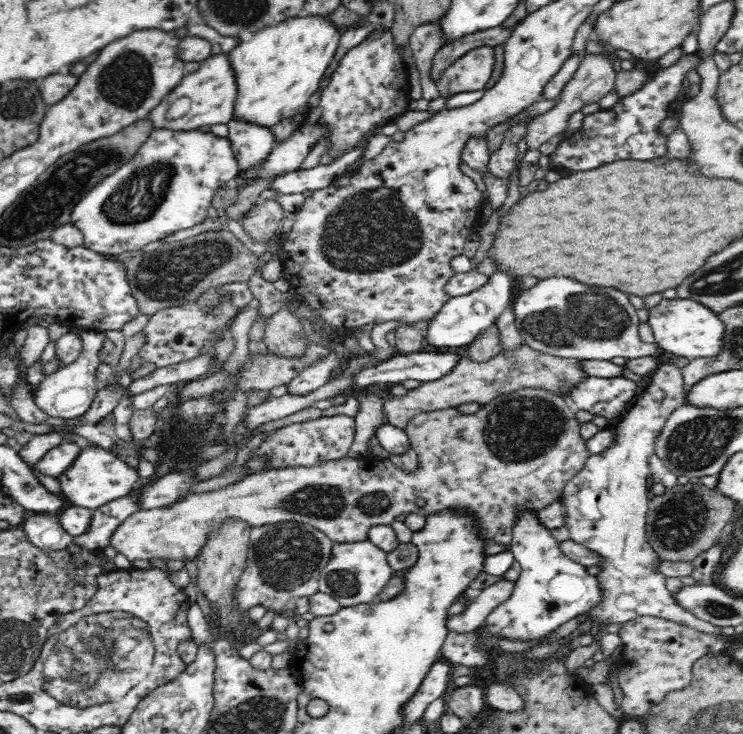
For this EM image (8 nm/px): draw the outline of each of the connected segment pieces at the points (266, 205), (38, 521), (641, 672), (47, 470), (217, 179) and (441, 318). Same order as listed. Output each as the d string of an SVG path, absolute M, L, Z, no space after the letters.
M275 199L258 202L243 218L243 226L258 241L267 241L276 232L285 211Z
M30 515L19 527L31 545L41 550L62 550L71 545L72 536L64 532L56 516Z
M640 616L630 621L622 623L622 628L618 630L618 635L622 639L625 653L616 664L618 664L618 684L622 692L622 701L618 703L621 712L644 716L656 703L675 690L680 690L691 683L691 668L699 658L710 653L724 652L726 640L720 635L702 632L694 627L681 625L667 618L652 616Z
M73 441L59 444L44 454L35 464L35 468L46 476L58 478L62 476L78 458L81 448Z
M155 128L132 162L98 182L73 206L70 223L83 236L83 247L96 254L122 254L143 250L150 242L168 241L186 229L202 224L208 217L210 201L217 190L232 183L239 170L232 141L226 136L196 130Z
M500 272L492 274L480 288L464 296L450 297L444 303L444 306L429 320L428 328L424 331L426 342L436 349L468 347L480 337L480 334L495 325L513 298L512 280Z

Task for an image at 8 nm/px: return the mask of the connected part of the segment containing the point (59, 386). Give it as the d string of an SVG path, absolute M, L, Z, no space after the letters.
M81 330L79 334L82 340L82 353L72 365L58 369L54 374L46 376L40 381L40 386L33 392L33 400L36 407L50 418L74 419L84 415L89 410L92 400L96 398L96 382L94 372L101 363L101 357L105 346L105 334L94 331Z

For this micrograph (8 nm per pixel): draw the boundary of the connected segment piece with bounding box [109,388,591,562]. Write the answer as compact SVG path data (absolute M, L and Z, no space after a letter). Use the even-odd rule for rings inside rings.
M522 388L516 390L516 392L510 392L510 394L502 394L497 398L494 398L488 404L484 404L481 410L474 414L463 414L458 407L452 407L445 410L433 411L428 413L421 413L416 415L410 422L408 422L405 433L409 440L409 446L415 450L418 457L418 468L414 472L406 472L399 467L393 465L389 460L375 459L370 454L359 458L352 458L346 455L340 460L330 460L326 462L318 462L314 466L290 466L290 468L279 468L276 470L269 470L267 472L256 474L247 478L244 478L236 483L232 483L222 489L216 491L208 491L202 493L195 493L190 495L185 501L176 503L169 509L154 508L152 510L138 510L134 514L131 514L121 522L116 530L109 538L109 545L116 550L118 554L122 554L129 561L134 560L150 560L151 558L173 558L174 560L184 560L185 558L196 558L199 550L206 542L208 533L217 526L217 524L224 520L226 517L238 517L242 521L248 522L248 525L252 525L252 528L258 525L274 524L284 521L296 521L302 524L313 526L318 530L321 530L332 542L358 542L367 539L368 531L372 526L379 524L390 525L393 520L396 520L398 515L418 513L426 516L428 513L444 512L444 510L458 510L458 509L470 509L478 515L478 525L482 527L482 533L486 540L492 539L494 542L500 544L511 544L512 540L512 525L515 521L515 516L522 509L534 509L539 511L543 509L547 504L550 504L558 495L562 494L564 486L575 478L584 467L588 457L591 455L585 445L584 437L580 434L580 422L576 419L576 409L571 405L566 398L559 394L553 394L550 390L542 390L538 388ZM460 430L465 430L465 439L458 439L456 434Z

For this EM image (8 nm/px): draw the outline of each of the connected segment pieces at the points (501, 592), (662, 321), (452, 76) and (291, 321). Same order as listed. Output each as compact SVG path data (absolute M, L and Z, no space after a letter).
M500 580L473 595L473 599L468 602L464 612L448 619L448 628L458 633L476 631L486 623L486 618L495 609L510 598L514 588L513 584L514 582Z
M663 298L654 308L649 309L647 323L660 351L676 357L686 357L689 360L710 358L718 356L724 346L724 323L719 315L692 299Z
M482 45L470 49L444 70L440 82L436 84L440 96L487 89L495 64L494 47Z
M280 309L265 324L262 339L268 351L287 358L304 356L309 342L302 323L294 315Z

